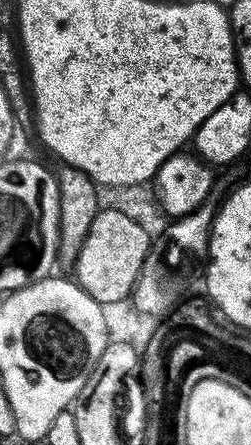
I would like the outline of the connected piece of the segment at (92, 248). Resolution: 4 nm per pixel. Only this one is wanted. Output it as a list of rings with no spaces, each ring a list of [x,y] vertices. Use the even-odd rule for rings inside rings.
[[[113,208],[99,209],[95,219],[92,220],[91,228],[88,229],[86,239],[83,240],[82,246],[79,248],[77,261],[72,266],[74,271],[73,277],[76,279],[82,291],[88,296],[92,296],[97,302],[106,304],[110,298],[110,274],[114,274],[114,278],[118,282],[126,281],[127,287],[133,288],[138,283],[138,274],[142,270],[142,265],[146,259],[146,250],[133,250],[132,247],[126,246],[122,250],[122,254],[126,259],[118,262],[118,258],[114,254],[110,254],[110,250],[114,250],[118,246],[118,230],[130,229],[132,232],[139,229],[136,221],[130,220],[128,216]]]

